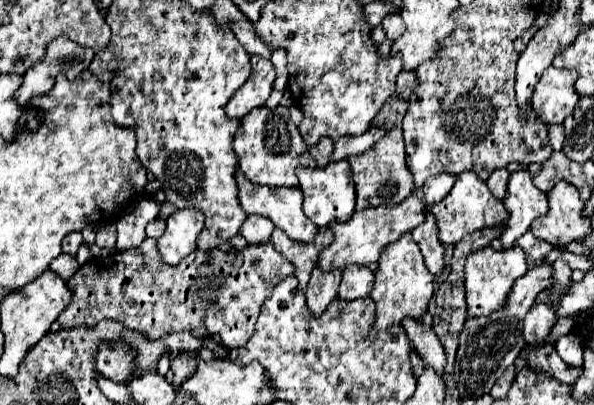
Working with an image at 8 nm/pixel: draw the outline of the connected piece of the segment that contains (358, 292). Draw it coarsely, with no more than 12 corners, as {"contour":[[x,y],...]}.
{"contour":[[348,265],[338,297],[368,297],[374,273],[364,265]]}

